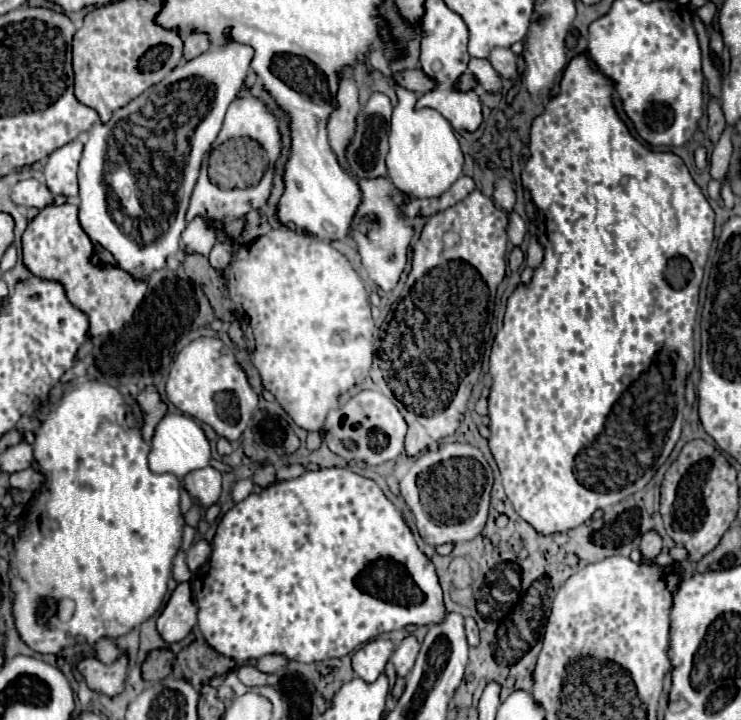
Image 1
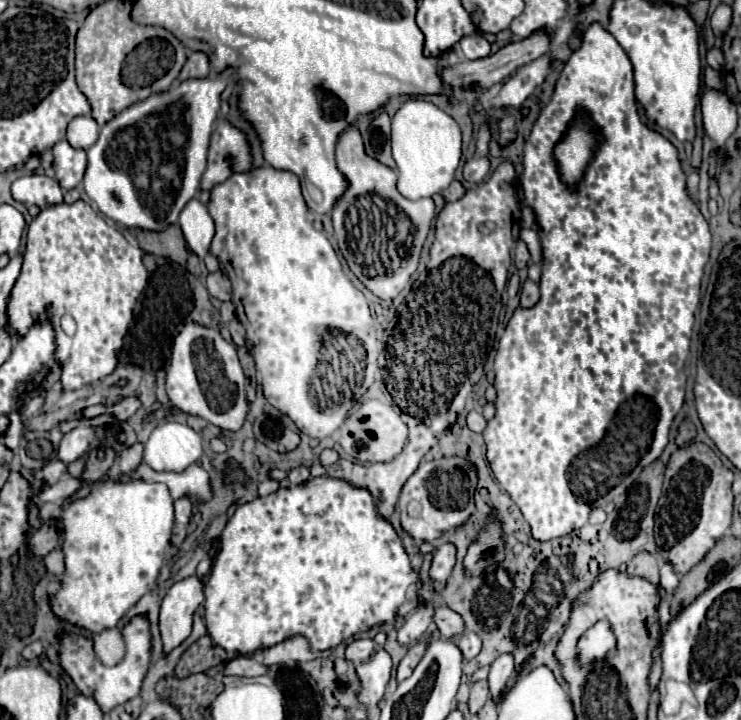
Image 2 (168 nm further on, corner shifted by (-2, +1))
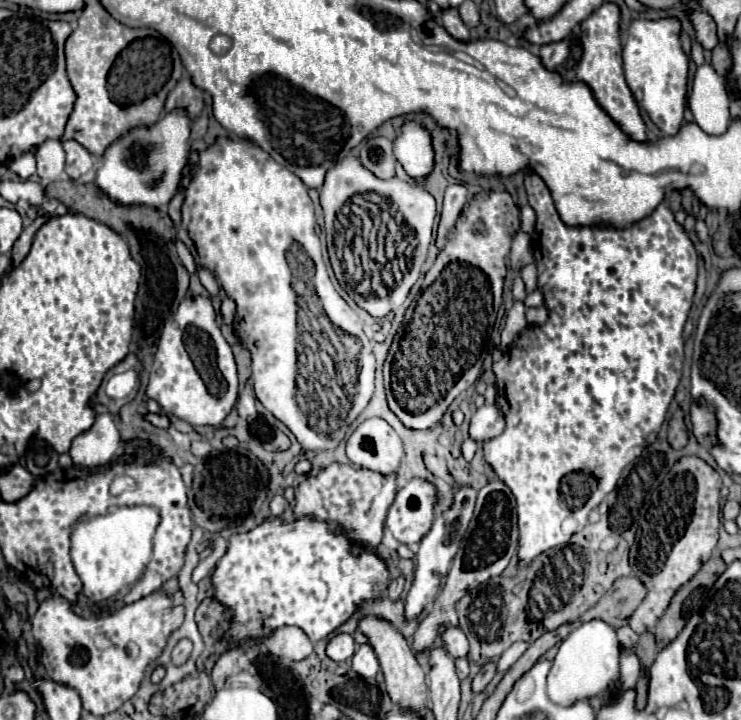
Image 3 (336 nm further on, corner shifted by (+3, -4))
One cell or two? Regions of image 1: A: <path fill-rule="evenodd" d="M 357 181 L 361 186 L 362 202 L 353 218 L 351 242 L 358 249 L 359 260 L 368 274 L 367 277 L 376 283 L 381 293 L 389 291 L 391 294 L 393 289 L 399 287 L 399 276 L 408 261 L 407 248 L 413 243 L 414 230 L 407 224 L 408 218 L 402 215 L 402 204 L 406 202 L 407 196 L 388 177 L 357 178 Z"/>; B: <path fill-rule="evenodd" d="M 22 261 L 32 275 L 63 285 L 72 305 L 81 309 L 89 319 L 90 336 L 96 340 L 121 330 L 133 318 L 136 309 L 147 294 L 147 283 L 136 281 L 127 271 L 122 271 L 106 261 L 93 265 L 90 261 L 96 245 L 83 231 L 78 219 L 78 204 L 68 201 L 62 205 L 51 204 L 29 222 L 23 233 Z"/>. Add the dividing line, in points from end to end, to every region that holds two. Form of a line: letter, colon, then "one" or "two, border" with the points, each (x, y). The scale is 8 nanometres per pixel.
A: one
B: one

